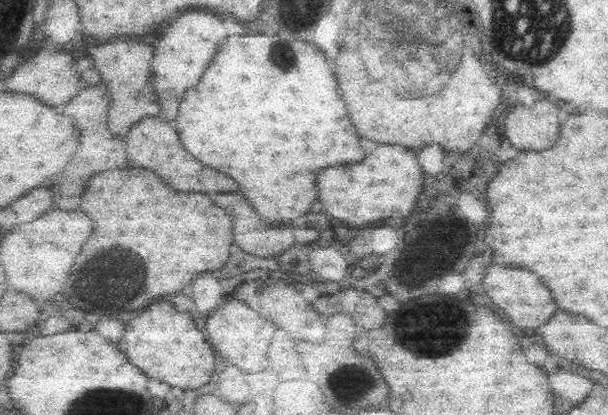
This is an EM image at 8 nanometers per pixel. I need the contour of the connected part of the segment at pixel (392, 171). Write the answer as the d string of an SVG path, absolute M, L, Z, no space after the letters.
M378 145L364 161L356 165L336 165L316 173L316 193L328 216L344 223L366 223L372 219L406 215L422 185L420 165L416 165L414 151L400 145Z

